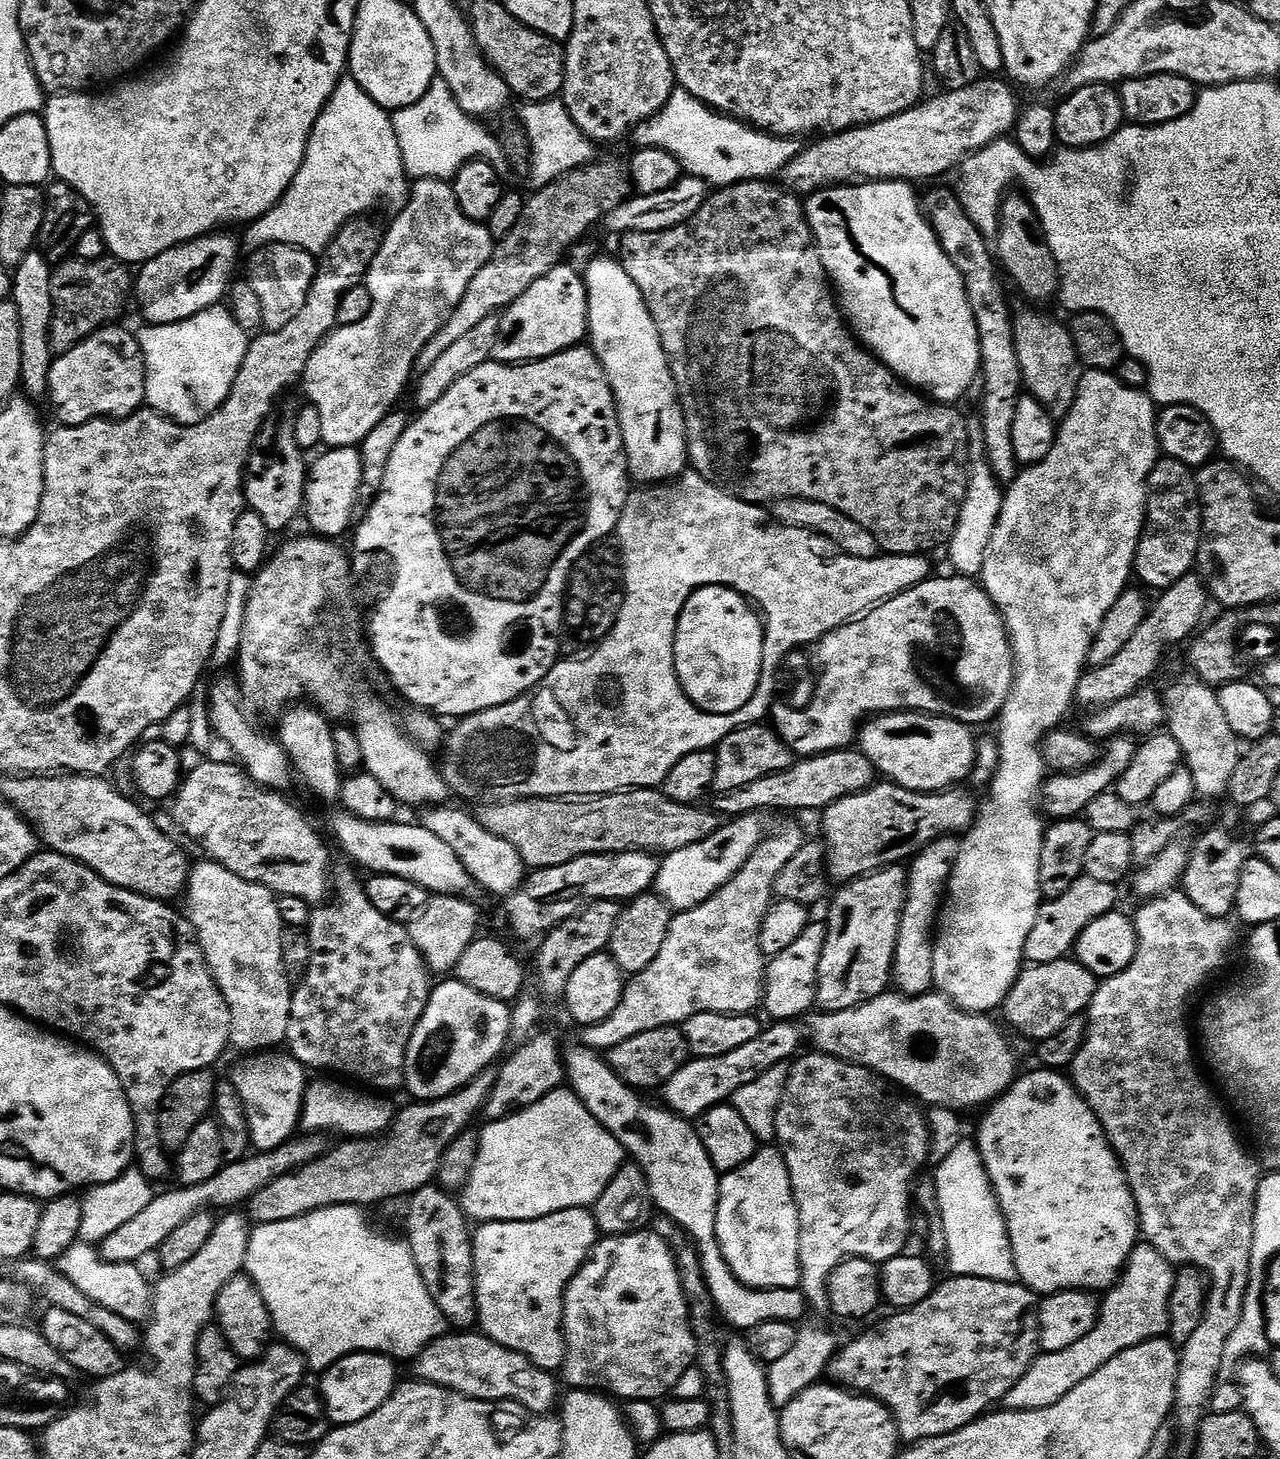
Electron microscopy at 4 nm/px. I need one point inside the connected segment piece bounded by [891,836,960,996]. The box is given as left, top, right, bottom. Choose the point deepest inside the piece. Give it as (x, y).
(913, 968)

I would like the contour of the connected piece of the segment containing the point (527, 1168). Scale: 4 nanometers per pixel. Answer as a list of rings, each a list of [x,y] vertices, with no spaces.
[[[564,1086],[538,1102],[521,1107],[518,1112],[485,1125],[479,1129],[480,1149],[478,1162],[474,1162],[474,1174],[470,1174],[458,1200],[465,1217],[472,1222],[537,1220],[567,1208],[591,1209],[602,1190],[606,1190],[610,1178],[614,1178],[626,1162],[626,1153],[618,1138],[605,1130],[584,1103]]]

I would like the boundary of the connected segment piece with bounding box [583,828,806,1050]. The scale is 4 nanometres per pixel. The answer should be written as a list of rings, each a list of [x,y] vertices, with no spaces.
[[[784,828],[781,832],[769,835],[750,854],[746,866],[738,870],[738,874],[726,886],[722,886],[706,902],[688,912],[675,913],[670,922],[670,930],[666,942],[662,942],[662,950],[658,950],[658,958],[646,966],[644,972],[631,977],[624,985],[624,993],[610,1018],[601,1024],[590,1024],[583,1029],[583,1043],[593,1050],[607,1050],[618,1046],[618,1042],[626,1042],[626,1038],[634,1038],[634,1034],[642,1034],[655,1028],[671,1028],[683,1025],[699,1012],[717,1012],[718,1014],[755,1013],[761,1007],[764,994],[764,973],[766,957],[758,946],[758,934],[762,926],[762,918],[774,897],[772,887],[782,872],[782,866],[798,854],[800,847],[806,843],[796,828]]]

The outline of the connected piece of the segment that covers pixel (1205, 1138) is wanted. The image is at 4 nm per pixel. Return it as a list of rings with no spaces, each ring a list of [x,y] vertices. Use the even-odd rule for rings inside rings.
[[[1180,890],[1166,892],[1141,904],[1144,905],[1134,912],[1138,938],[1134,962],[1130,962],[1122,974],[1099,981],[1086,1013],[1088,1033],[1070,1065],[1070,1079],[1092,1108],[1120,1158],[1140,1215],[1143,1239],[1173,1266],[1199,1268],[1207,1279],[1208,1301],[1202,1323],[1194,1330],[1190,1342],[1179,1349],[1180,1369],[1174,1403],[1174,1420],[1186,1431],[1195,1433],[1218,1382],[1226,1341],[1234,1326],[1238,1326],[1238,1318],[1242,1318],[1250,1278],[1250,1246],[1254,1246],[1254,1206],[1262,1168],[1257,1157],[1244,1149],[1223,1106],[1204,1085],[1192,1061],[1194,1040],[1188,1037],[1188,1024],[1184,1021],[1188,1016],[1188,999],[1227,962],[1236,944],[1236,932],[1227,919],[1202,914]]]

